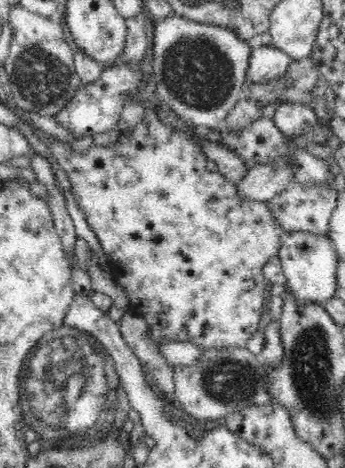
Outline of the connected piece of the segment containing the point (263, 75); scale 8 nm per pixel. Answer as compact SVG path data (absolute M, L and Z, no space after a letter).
M265 45L251 49L247 82L260 83L278 79L286 73L294 61L287 53L274 45Z

